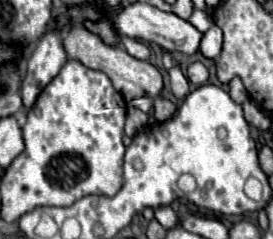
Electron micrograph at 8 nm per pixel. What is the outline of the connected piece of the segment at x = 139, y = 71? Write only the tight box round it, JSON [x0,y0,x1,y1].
[64,26,162,100]

